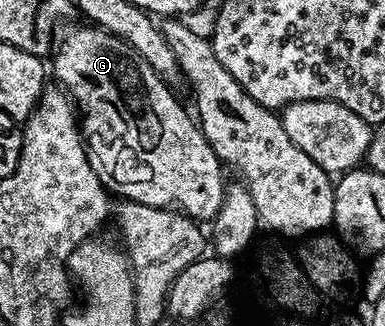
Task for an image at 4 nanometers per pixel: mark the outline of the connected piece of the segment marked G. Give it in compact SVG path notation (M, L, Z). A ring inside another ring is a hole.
M85 27L89 28L75 29L62 44L60 41L56 45L51 56L51 72L57 75L56 83L75 102L76 111L83 121L91 170L106 189L117 191L125 200L152 208L180 210L198 222L212 221L225 197L227 177L221 173L221 159L201 133L200 123L191 115L190 109L188 112L173 97L169 89L172 87L131 45L104 28Z

